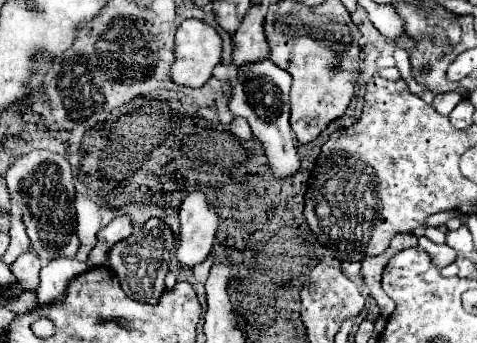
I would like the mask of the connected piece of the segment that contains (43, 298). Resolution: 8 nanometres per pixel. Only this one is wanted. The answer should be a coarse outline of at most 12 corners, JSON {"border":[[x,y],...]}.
{"border":[[68,257],[40,271],[38,305],[54,305],[86,263]]}

